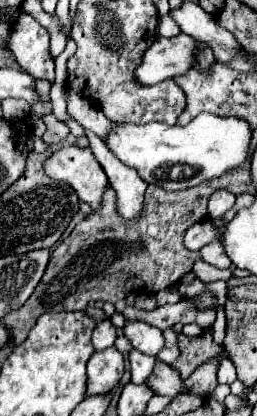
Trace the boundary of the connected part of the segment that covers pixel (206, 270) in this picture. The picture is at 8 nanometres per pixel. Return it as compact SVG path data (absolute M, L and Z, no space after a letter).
M197 260L197 262L195 262L193 272L195 272L197 278L201 278L203 282L215 282L215 280L225 280L225 282L229 282L229 280L233 278L233 272L231 272L231 270L213 268L211 264L205 264L203 260Z

